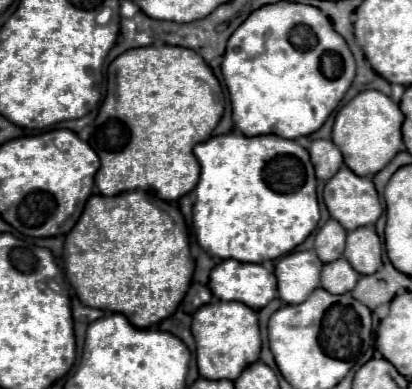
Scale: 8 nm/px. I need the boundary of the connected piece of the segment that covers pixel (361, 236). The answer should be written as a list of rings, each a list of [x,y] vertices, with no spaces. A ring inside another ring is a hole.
[[[372,225],[354,229],[346,237],[346,255],[350,265],[360,275],[376,273],[382,265],[382,245],[376,235],[376,229]],[[348,239],[350,239],[350,259],[348,259]]]

